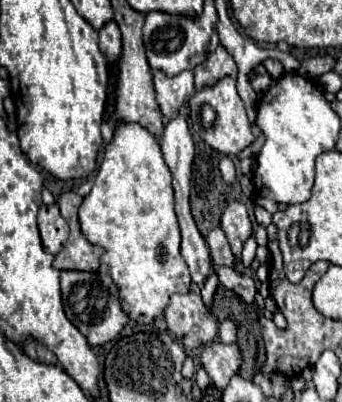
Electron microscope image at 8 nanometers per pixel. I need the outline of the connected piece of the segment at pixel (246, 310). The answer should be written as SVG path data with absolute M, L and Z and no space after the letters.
M218 286L214 294L214 302L212 302L212 314L218 320L232 320L238 326L238 348L242 352L240 376L244 376L244 380L252 380L258 370L256 368L258 324L256 324L254 306L246 304L232 290Z

